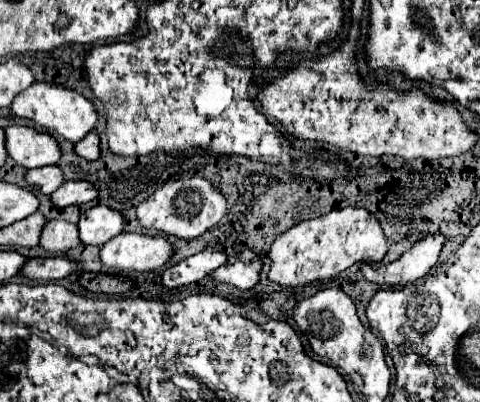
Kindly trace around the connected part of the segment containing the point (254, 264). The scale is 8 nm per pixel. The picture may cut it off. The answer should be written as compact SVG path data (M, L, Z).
M244 251L242 259L238 259L232 267L218 267L210 273L210 277L218 283L230 283L236 289L252 289L258 283L258 275L262 269L262 261L254 251Z

